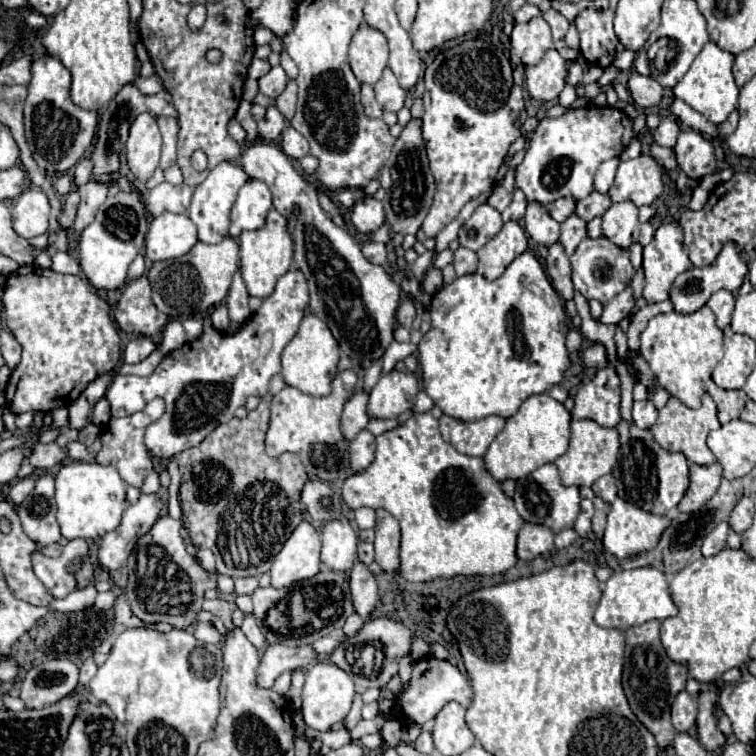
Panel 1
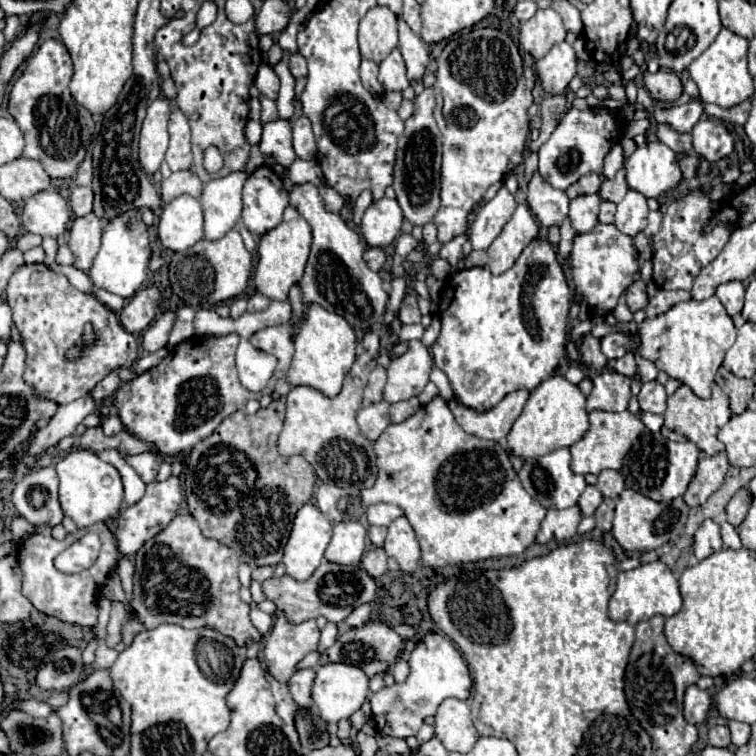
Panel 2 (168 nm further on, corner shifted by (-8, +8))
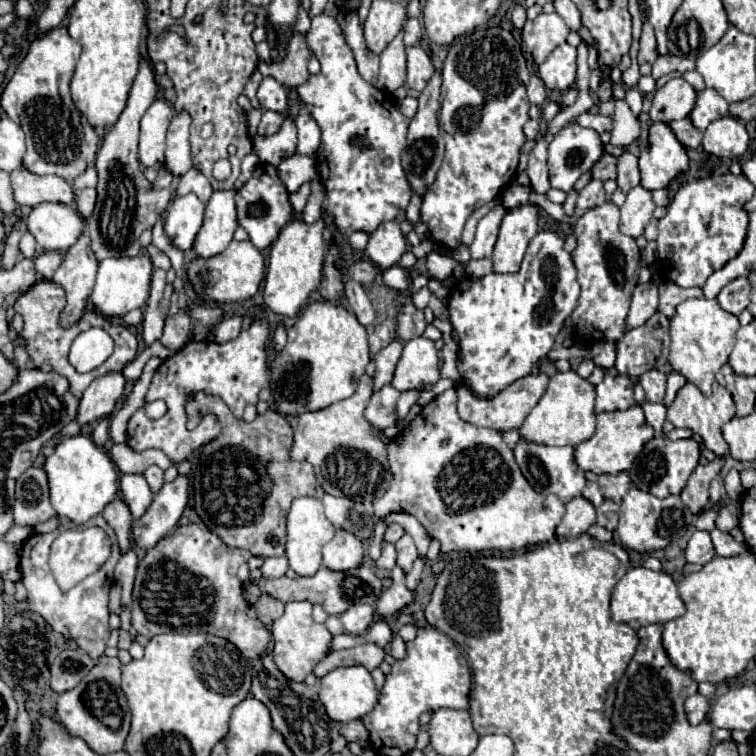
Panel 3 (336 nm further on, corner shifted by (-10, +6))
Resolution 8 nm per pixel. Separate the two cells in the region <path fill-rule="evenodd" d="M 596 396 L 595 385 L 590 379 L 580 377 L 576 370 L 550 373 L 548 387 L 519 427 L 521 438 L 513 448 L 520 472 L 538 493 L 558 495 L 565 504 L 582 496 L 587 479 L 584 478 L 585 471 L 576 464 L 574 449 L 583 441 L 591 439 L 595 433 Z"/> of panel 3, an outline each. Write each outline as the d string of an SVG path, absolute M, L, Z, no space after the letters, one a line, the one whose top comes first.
M576 370L565 373L552 372L544 395L530 411L524 424L519 427L521 439L549 446L576 447L591 439L595 433L597 414L595 412L596 388L590 379L582 378Z
M520 438L514 445L513 454L520 472L530 482L532 488L545 496L558 495L561 501L568 504L571 499L582 496L587 483L587 479L584 478L585 471L580 470L576 464L574 449L575 447L569 445L549 446Z

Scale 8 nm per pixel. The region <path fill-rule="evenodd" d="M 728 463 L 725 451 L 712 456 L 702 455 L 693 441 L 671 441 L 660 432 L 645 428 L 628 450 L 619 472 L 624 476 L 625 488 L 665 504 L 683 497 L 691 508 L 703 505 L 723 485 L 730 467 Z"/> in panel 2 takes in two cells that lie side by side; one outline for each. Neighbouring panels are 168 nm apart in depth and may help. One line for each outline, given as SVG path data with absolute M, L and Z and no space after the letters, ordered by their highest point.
M645 428L628 450L619 472L624 476L625 488L633 489L659 503L670 504L673 499L683 497L688 490L701 455L693 441L671 441L660 432Z
M725 451L717 455L703 454L699 457L694 478L683 495L684 502L689 508L703 505L723 485L730 467L728 463Z

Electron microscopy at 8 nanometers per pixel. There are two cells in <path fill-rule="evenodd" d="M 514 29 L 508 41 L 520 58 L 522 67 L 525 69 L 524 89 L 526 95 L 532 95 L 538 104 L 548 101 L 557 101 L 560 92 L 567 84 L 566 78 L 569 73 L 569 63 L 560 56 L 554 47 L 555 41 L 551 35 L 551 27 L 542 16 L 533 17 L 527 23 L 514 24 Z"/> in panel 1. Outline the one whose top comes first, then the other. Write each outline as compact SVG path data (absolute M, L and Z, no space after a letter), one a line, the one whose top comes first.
M542 16L533 17L527 23L514 24L508 41L520 58L522 67L536 65L555 45L551 27Z
M553 46L546 51L542 60L536 65L525 66L526 95L532 95L538 104L548 101L557 101L560 92L567 84L566 78L569 73L569 63L560 56Z

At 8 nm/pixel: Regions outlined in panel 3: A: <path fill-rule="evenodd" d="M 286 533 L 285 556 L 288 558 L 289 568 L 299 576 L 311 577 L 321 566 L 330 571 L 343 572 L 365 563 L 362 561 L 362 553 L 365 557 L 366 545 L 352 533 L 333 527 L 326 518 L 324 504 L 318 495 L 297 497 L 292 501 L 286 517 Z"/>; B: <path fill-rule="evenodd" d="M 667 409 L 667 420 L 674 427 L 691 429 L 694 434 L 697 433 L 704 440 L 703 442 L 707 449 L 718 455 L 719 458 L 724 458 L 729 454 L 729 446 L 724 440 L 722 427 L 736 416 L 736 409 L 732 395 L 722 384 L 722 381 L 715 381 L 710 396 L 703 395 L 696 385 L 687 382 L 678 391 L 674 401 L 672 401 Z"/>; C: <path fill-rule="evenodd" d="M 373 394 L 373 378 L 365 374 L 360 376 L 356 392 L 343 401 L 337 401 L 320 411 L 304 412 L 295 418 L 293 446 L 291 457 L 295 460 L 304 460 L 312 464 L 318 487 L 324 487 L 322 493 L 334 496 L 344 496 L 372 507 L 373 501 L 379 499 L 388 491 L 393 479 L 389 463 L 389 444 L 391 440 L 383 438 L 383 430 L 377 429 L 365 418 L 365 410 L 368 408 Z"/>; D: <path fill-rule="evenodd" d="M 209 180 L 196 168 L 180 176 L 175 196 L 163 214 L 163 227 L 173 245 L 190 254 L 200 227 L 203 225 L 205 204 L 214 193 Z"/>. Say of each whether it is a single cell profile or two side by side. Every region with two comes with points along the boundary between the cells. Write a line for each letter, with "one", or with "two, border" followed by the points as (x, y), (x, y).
A: two, border (336, 529), (331, 538), (322, 547), (323, 565)
B: one
C: one
D: two, border (175, 195), (191, 192), (205, 203)

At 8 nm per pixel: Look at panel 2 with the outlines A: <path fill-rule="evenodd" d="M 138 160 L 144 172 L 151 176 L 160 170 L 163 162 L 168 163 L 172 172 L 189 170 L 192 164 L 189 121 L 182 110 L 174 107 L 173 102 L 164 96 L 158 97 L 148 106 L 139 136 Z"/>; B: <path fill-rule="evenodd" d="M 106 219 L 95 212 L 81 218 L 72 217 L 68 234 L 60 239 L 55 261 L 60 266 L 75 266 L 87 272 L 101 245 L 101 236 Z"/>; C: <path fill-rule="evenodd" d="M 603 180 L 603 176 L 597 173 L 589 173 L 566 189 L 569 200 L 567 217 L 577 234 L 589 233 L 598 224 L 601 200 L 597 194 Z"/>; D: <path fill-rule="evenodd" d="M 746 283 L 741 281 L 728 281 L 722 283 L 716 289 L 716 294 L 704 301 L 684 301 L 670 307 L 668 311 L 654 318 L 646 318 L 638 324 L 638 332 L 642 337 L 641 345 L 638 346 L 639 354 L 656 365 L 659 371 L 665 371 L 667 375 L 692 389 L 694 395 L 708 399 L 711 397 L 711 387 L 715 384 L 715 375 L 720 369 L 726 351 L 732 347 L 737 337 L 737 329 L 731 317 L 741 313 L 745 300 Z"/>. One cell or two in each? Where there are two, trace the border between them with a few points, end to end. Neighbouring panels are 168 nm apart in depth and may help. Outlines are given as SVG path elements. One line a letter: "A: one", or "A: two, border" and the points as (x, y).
A: two, border (174, 107), (170, 111), (168, 118), (168, 145), (164, 154), (165, 161)
B: two, border (65, 238), (74, 257), (75, 265)
C: two, border (596, 194), (581, 194), (569, 200)
D: two, border (715, 294), (722, 306), (730, 317)

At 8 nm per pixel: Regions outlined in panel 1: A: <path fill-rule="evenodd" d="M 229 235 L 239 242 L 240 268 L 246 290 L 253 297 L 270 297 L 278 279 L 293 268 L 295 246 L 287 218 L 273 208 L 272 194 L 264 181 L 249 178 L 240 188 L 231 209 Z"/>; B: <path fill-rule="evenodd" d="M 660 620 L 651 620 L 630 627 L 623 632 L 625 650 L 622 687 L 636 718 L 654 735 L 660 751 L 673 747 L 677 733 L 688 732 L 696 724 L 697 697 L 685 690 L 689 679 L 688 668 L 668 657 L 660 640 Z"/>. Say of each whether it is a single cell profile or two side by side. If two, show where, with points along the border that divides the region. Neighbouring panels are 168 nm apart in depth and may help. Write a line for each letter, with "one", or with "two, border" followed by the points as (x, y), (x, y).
A: two, border (272, 207), (266, 214), (263, 225), (253, 230), (244, 231), (238, 237), (238, 240)
B: two, border (684, 690), (673, 699), (670, 706), (670, 720), (677, 732)

